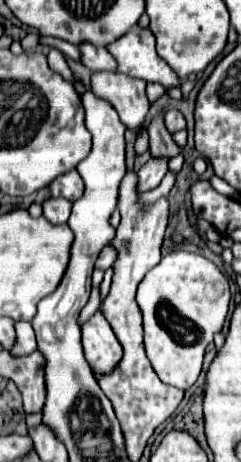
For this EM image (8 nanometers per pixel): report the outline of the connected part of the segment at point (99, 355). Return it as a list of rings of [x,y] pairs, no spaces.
[[[100,310],[82,324],[82,346],[96,376],[114,370],[116,362],[122,358],[122,346]]]

